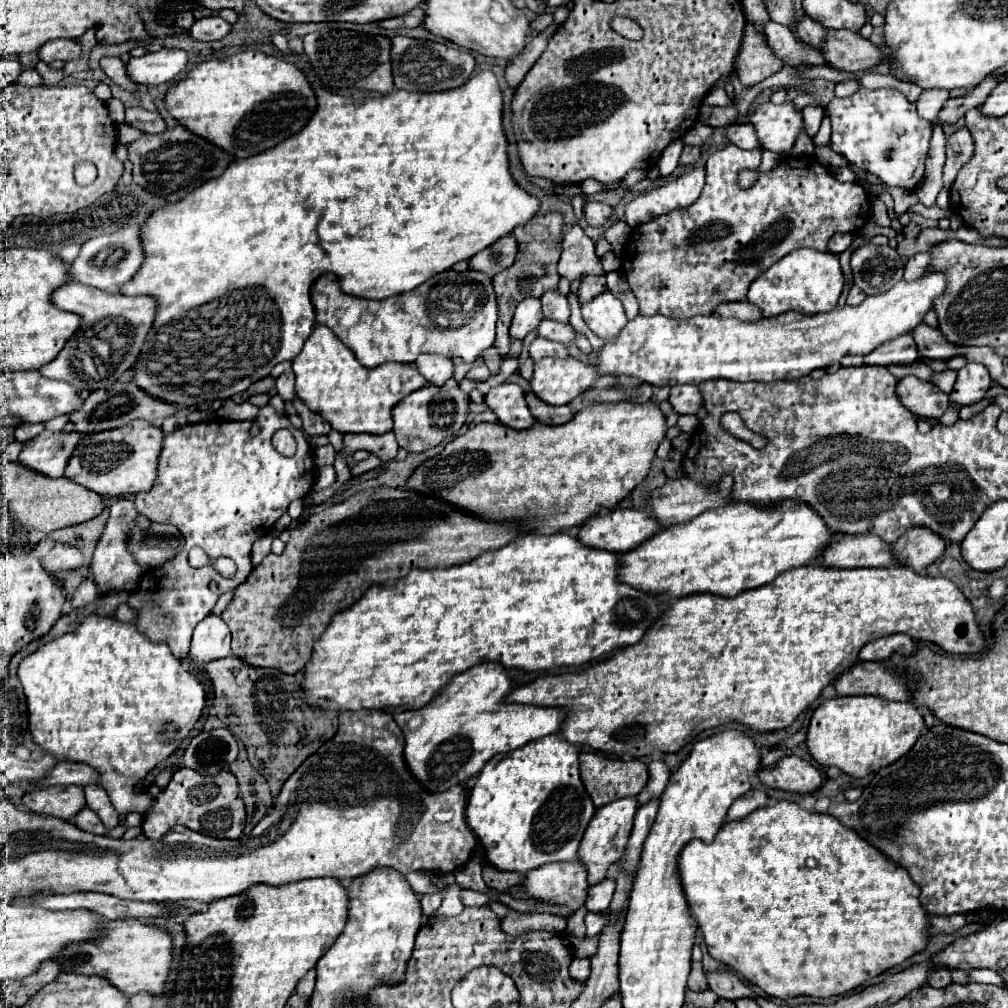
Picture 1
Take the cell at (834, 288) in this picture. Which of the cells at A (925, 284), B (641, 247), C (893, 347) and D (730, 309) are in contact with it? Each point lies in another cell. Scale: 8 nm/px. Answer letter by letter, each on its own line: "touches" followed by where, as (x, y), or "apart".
A: touches (799, 312)
B: touches (778, 260)
C: apart
D: touches (755, 305)

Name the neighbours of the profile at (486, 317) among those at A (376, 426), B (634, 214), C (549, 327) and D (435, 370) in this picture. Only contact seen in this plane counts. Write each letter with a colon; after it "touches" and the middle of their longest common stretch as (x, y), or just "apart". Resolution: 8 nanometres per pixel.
A: touches (354, 353)
B: apart
C: apart
D: touches (432, 353)

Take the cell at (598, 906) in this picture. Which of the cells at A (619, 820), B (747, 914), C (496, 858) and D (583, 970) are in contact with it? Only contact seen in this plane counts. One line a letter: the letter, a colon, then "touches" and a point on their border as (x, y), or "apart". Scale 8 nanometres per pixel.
A: touches (598, 883)
B: apart
C: apart
D: apart

